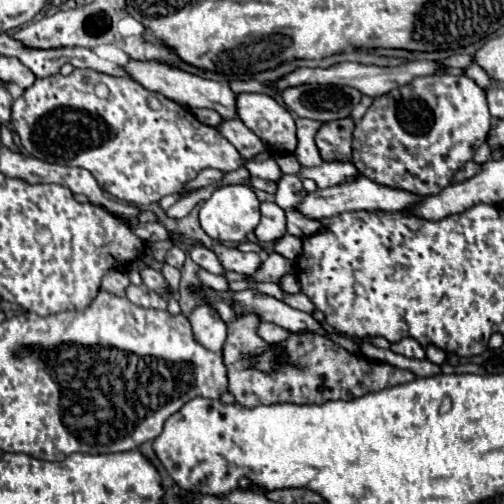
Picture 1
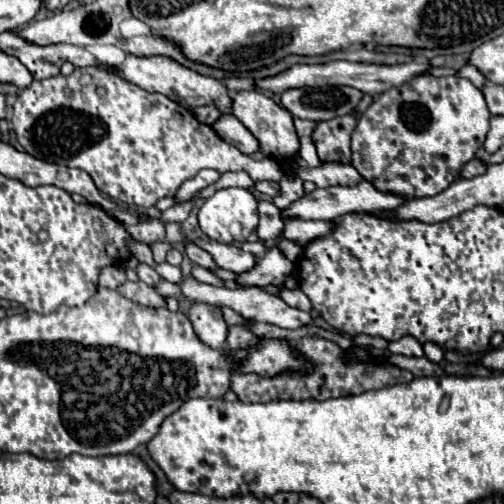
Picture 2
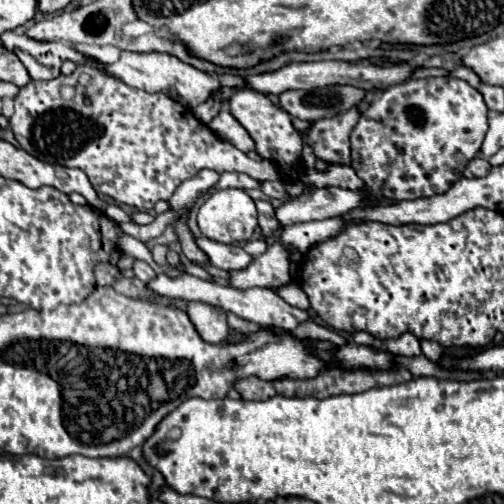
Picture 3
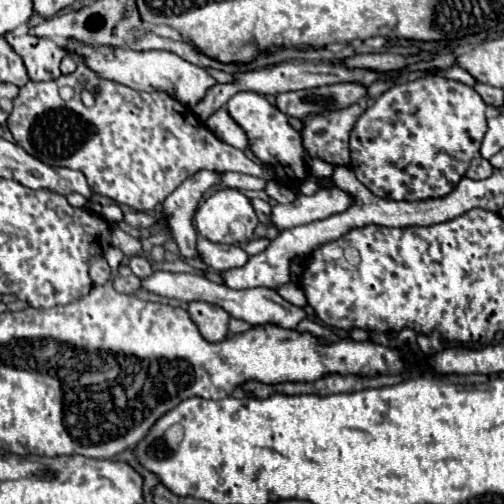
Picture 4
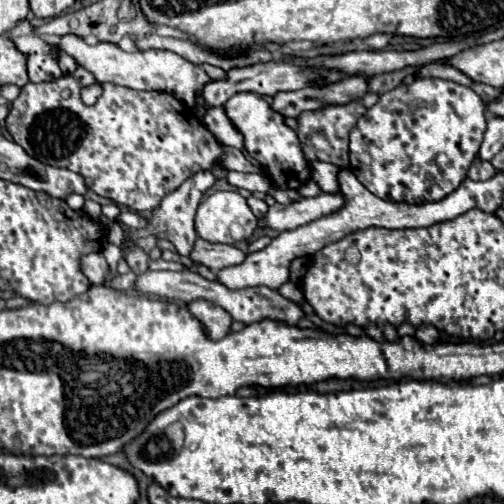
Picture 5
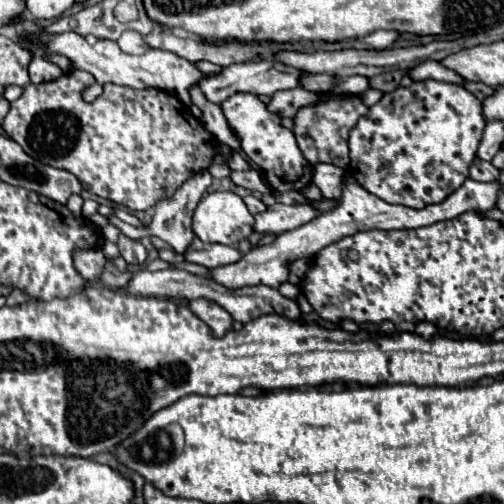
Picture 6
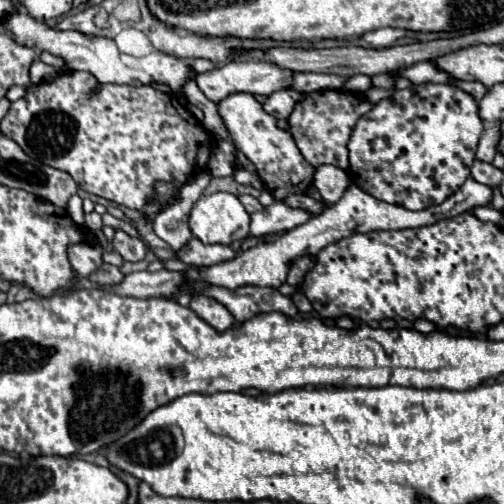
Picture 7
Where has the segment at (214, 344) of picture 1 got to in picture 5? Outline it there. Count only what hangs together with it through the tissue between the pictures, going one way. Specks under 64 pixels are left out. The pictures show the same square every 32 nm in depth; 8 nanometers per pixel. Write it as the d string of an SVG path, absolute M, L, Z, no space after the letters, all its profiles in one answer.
M192 300L188 304L188 310L192 312L194 318L198 318L204 324L204 328L212 340L220 340L230 332L232 316L218 304L212 304L208 300Z

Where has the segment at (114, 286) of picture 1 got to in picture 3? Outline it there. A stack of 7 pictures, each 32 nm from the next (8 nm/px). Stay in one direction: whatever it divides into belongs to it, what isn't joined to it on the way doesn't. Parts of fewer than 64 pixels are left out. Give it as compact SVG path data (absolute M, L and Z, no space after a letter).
M96 264L94 276L96 276L98 286L106 286L106 284L114 284L114 280L120 278L120 270L110 264Z

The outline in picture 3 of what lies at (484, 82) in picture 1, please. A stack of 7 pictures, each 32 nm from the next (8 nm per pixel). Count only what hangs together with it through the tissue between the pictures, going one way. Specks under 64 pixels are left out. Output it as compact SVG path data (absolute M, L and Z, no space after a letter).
M458 66L458 68L454 68L452 72L450 72L450 76L452 78L458 78L458 80L464 80L464 82L468 82L468 84L472 84L474 88L478 88L482 82L480 82L480 78L470 70L470 68L466 68L466 66Z

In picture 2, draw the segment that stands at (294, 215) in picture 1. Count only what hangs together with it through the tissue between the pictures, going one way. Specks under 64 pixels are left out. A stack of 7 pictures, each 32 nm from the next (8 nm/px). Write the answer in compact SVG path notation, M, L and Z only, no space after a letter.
M288 220L288 224L284 226L282 238L284 240L292 240L296 244L300 244L304 248L304 244L308 244L308 240L316 240L320 236L328 236L328 232L332 232L332 220L322 220L322 222L314 222L314 220Z

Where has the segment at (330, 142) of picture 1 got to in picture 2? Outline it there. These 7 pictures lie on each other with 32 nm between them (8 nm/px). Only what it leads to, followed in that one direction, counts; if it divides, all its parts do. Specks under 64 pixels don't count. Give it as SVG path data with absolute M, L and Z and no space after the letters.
M356 114L338 116L336 120L322 120L312 132L318 158L322 162L350 164L350 134L356 128Z

